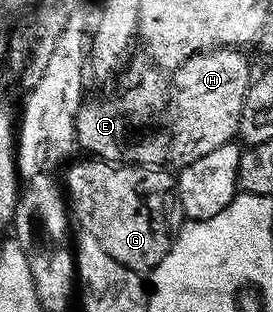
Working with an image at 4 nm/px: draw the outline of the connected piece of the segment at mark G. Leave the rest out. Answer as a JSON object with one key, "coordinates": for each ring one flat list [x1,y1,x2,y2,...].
{"coordinates":[[95,157,80,158,84,159,77,163,69,162,62,175,62,186,75,222,77,219,82,230,95,237,102,249,106,249,106,253,110,253,110,257,114,257,114,261,122,264,127,271,151,272,162,257,166,257,172,245,170,231,168,235,168,194,171,196,174,191,173,172,171,175,168,171,160,171,164,169,156,165,117,165]]}

